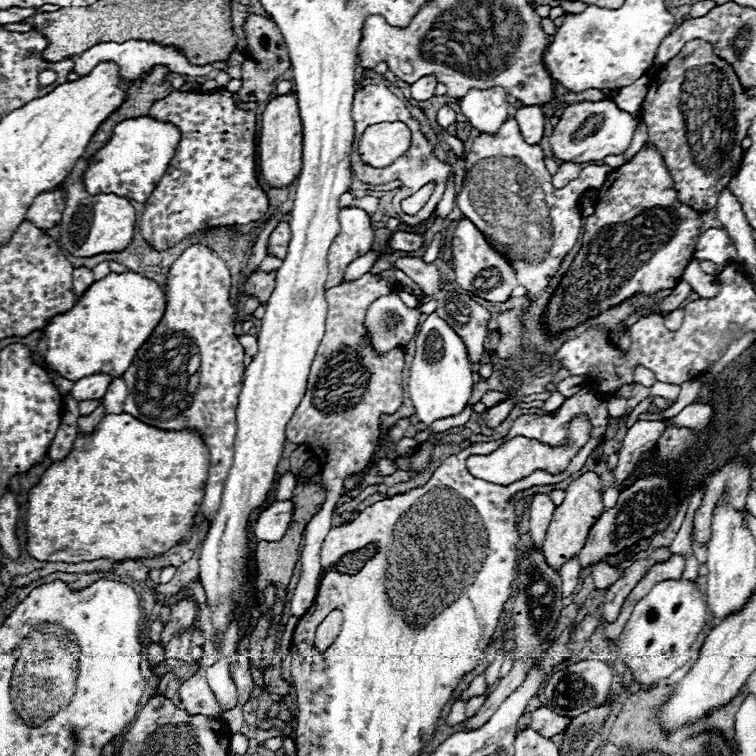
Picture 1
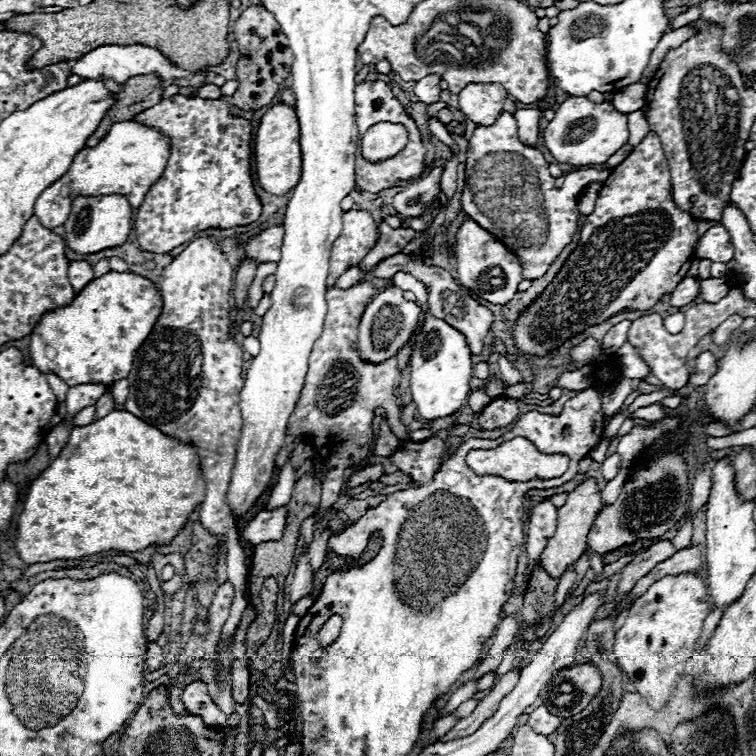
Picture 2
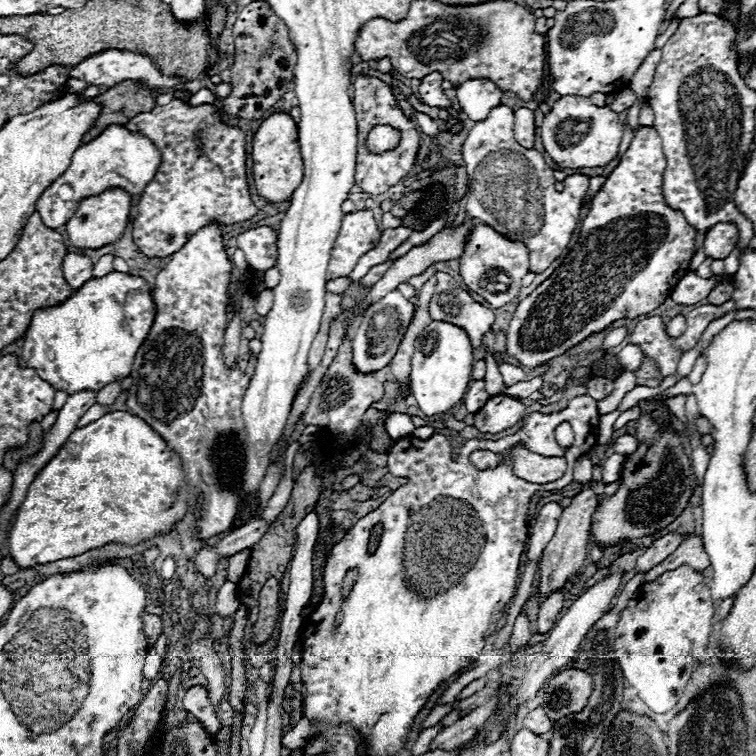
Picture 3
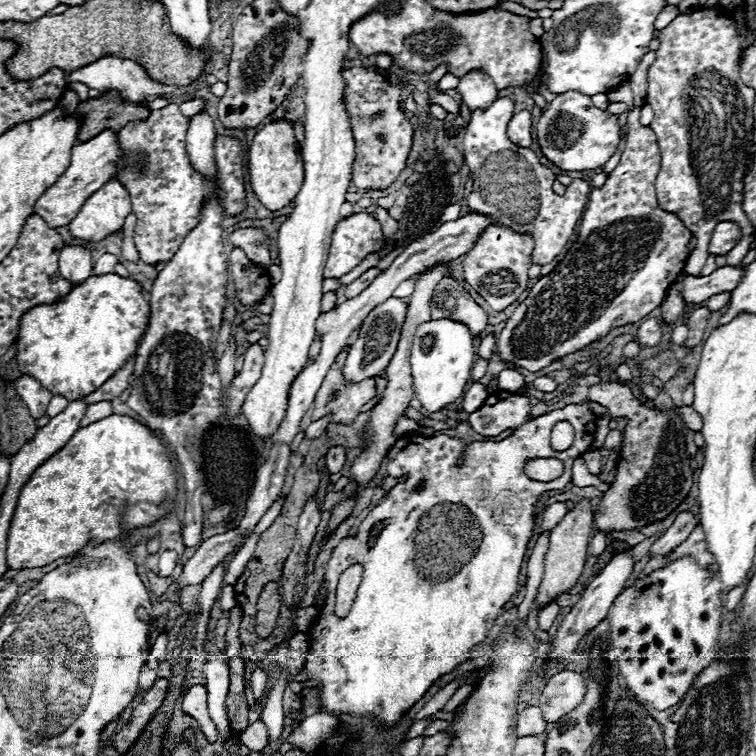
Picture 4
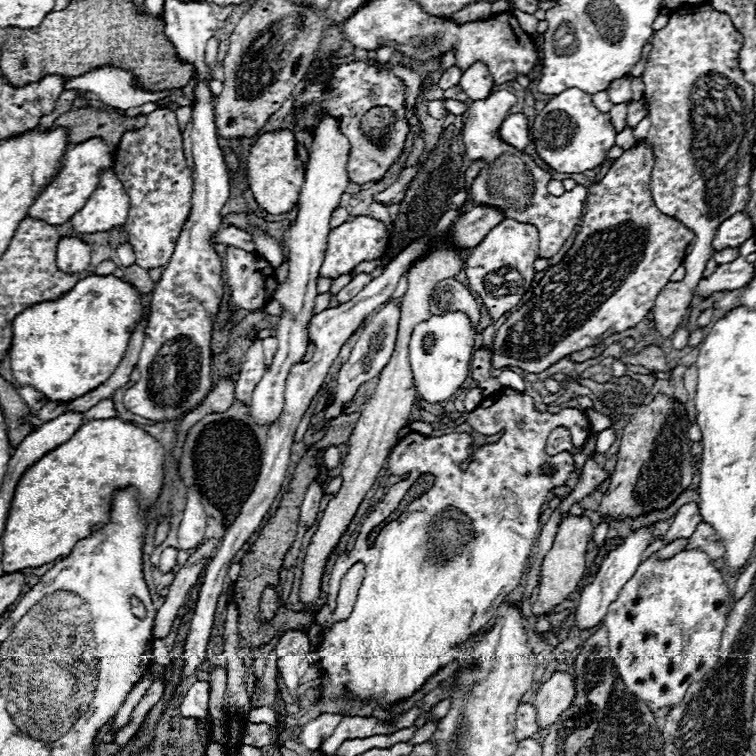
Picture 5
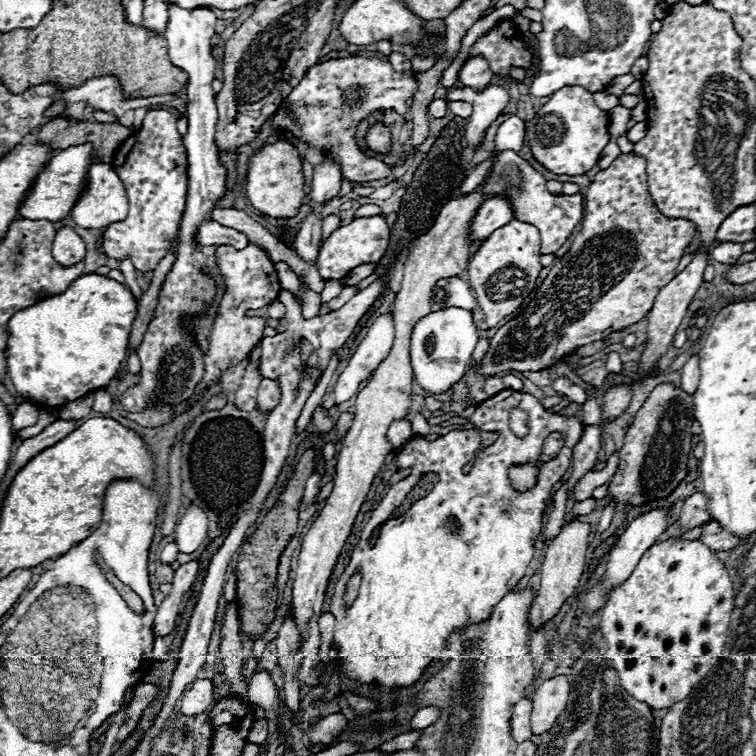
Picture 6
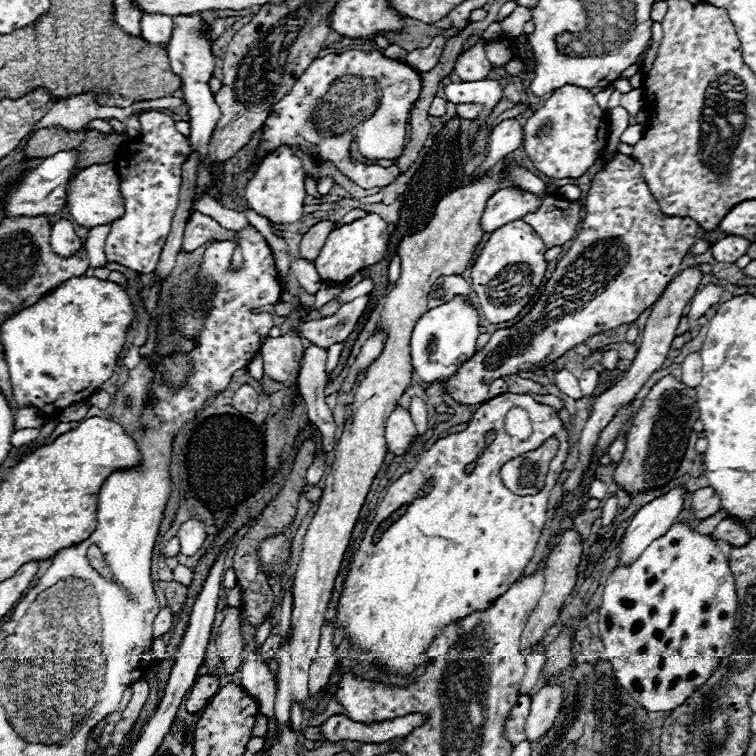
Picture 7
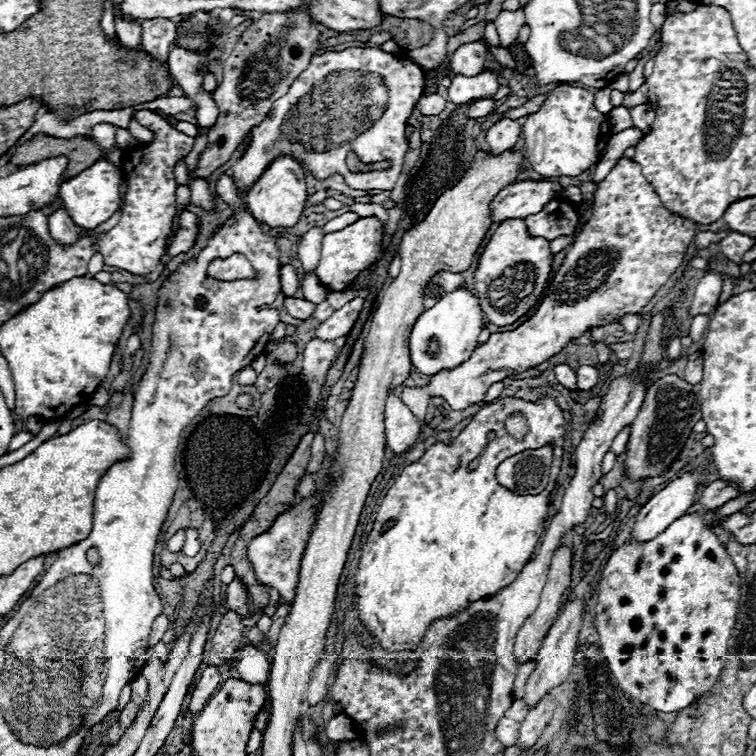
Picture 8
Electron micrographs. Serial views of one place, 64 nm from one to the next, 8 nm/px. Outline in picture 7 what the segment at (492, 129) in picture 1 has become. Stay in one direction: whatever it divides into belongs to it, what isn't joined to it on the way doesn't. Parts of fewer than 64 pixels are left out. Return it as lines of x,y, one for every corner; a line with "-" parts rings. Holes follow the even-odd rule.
484,40
478,42
474,48
470,48
466,54
460,54
454,64
454,72
462,82
486,80
490,70
492,66
484,54

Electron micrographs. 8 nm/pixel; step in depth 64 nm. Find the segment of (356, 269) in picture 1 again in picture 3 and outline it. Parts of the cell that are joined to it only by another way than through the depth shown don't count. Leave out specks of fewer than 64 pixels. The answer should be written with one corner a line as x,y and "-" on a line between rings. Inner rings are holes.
342,276
342,278
330,280
330,282
326,284
326,290
328,290
328,292
338,292
338,294
342,294
342,292
346,292
350,286
352,286
352,280
346,278
346,276

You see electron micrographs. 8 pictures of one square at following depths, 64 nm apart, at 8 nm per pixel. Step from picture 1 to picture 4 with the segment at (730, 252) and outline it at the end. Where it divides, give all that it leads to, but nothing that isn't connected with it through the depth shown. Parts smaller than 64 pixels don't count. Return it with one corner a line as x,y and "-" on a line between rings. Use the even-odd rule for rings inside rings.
720,222
716,224
712,236
710,236
710,244
708,244
708,252
714,256
724,256
728,254
736,242
740,240
740,228
734,222

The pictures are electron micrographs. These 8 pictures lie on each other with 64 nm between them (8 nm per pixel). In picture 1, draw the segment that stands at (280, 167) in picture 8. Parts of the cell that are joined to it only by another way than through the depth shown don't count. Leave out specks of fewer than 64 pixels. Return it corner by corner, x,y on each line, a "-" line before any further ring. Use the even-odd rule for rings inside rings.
292,88
284,96
274,96
264,114
262,114
262,130
258,138
258,158
260,158
260,174
262,180
270,186
282,188
294,182
302,168
302,120
298,110
298,96

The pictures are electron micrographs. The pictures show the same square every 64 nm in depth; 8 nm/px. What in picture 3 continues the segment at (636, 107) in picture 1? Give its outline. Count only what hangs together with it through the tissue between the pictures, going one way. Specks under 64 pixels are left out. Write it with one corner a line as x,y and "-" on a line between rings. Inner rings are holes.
626,88
626,90
618,92
618,96
616,96
614,102
610,104
610,108
612,108
614,112
624,112
624,110
628,110
636,100
638,100
638,96
634,94
634,90
632,90
632,88

